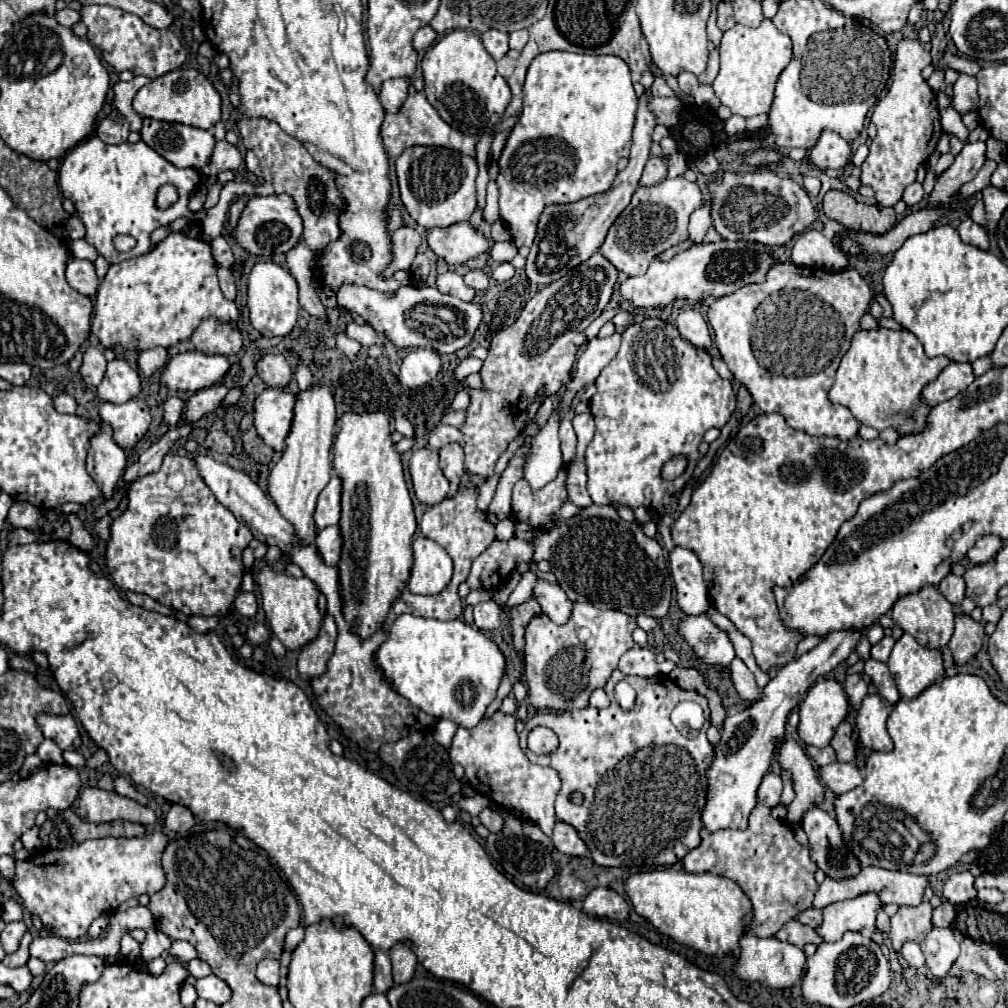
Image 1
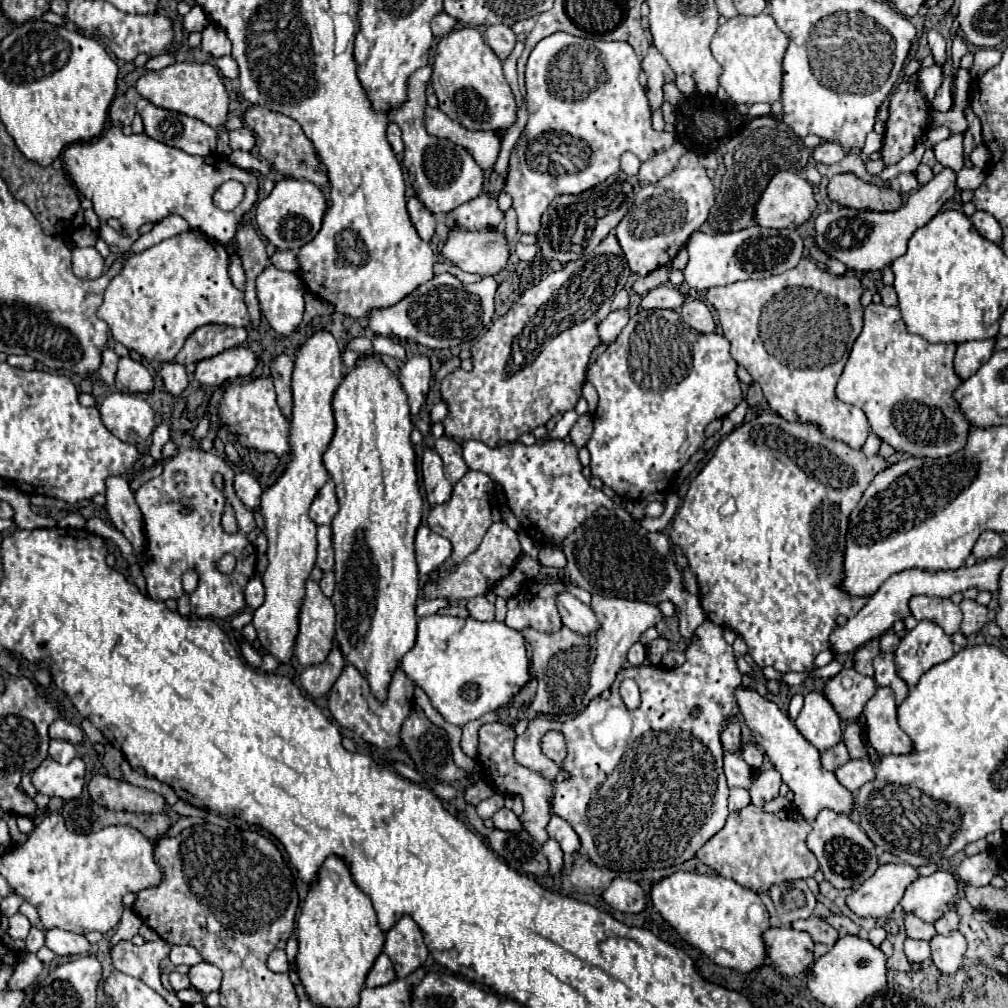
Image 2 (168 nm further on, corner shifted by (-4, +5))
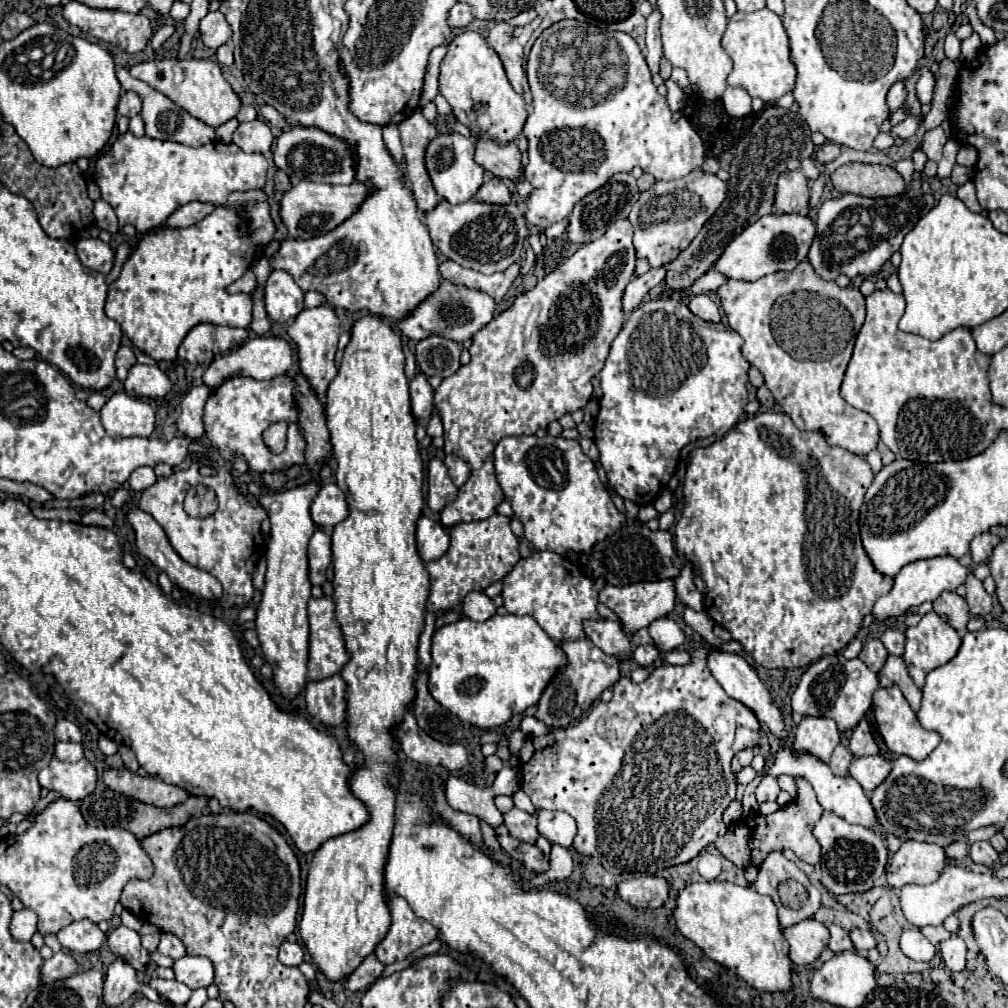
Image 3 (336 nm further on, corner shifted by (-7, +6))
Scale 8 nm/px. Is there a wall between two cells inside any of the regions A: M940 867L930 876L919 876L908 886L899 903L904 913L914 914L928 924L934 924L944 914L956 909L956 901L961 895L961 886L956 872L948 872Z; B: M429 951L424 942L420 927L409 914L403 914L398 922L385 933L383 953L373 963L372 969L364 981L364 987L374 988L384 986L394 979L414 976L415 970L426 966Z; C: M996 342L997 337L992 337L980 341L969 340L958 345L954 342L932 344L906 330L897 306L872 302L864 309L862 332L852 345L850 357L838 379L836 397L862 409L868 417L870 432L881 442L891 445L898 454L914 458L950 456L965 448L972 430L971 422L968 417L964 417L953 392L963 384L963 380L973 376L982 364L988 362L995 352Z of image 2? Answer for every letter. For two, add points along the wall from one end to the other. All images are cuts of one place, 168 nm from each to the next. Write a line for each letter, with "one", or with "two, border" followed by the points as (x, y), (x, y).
A: one
B: two, border (382, 953), (391, 962), (396, 978)
C: two, border (957, 345), (953, 366), (963, 379)

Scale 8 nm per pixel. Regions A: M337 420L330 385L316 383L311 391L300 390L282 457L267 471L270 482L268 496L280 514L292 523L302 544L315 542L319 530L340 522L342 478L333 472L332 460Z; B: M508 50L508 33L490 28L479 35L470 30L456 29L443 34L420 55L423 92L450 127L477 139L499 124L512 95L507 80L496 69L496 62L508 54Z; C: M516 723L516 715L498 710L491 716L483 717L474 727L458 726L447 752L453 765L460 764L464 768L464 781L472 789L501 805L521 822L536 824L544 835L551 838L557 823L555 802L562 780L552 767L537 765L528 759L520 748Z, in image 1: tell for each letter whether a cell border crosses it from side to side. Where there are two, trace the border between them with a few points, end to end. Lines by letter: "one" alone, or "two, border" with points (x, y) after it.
A: two, border (333, 472), (317, 496), (313, 511), (314, 525), (318, 530)
B: two, border (480, 35), (479, 39), (485, 50), (495, 62)
C: one

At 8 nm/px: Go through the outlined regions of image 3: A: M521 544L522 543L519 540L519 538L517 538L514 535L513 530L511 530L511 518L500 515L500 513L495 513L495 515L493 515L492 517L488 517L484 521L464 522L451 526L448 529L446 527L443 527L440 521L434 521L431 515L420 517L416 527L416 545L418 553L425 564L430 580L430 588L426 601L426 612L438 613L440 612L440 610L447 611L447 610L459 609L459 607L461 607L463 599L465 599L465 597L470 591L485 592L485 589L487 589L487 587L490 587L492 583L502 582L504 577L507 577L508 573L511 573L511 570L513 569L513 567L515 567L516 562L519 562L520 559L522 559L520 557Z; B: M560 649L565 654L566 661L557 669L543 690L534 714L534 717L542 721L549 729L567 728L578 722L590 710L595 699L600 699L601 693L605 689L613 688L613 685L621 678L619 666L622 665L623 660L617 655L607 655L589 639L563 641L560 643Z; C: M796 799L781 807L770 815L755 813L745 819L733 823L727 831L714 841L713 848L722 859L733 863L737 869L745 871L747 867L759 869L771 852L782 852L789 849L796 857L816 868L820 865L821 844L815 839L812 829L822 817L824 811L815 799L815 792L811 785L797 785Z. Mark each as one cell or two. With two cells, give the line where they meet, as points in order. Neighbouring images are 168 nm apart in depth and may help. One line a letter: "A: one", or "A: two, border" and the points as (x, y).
A: two, border (447, 529), (449, 543), (446, 551), (435, 560), (430, 560), (425, 564)
B: one
C: one

